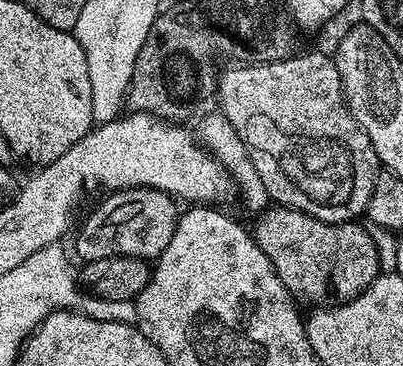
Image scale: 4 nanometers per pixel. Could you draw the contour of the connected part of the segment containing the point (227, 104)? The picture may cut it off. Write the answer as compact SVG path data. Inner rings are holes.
M309 51L306 55L294 53L287 59L276 59L273 63L247 63L229 66L233 67L227 68L217 83L217 103L221 106L218 108L220 114L224 115L225 120L235 129L239 141L247 149L251 165L255 165L255 173L259 173L259 177L263 181L266 196L274 204L302 211L319 221L327 221L328 223L347 223L364 216L369 206L370 195L373 192L373 180L379 174L379 164L371 141L357 128L357 123L349 116L345 101L341 98L341 82L336 62L330 56L328 59L321 51Z

